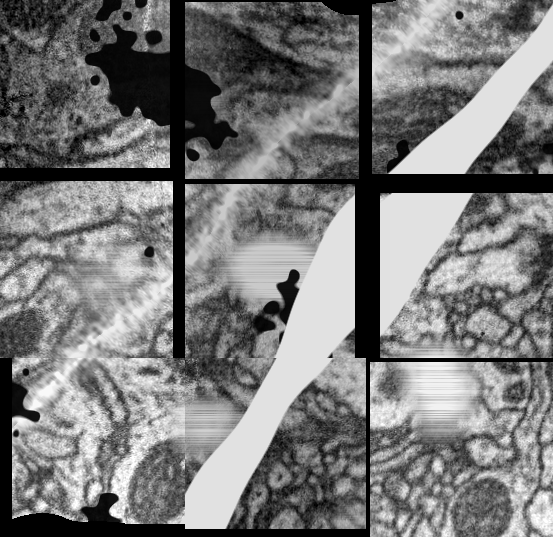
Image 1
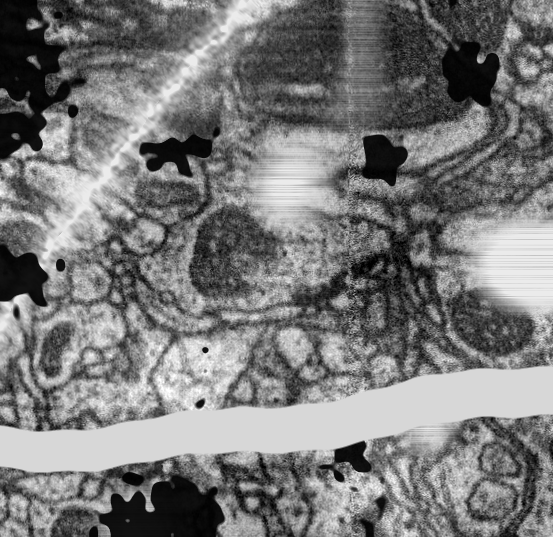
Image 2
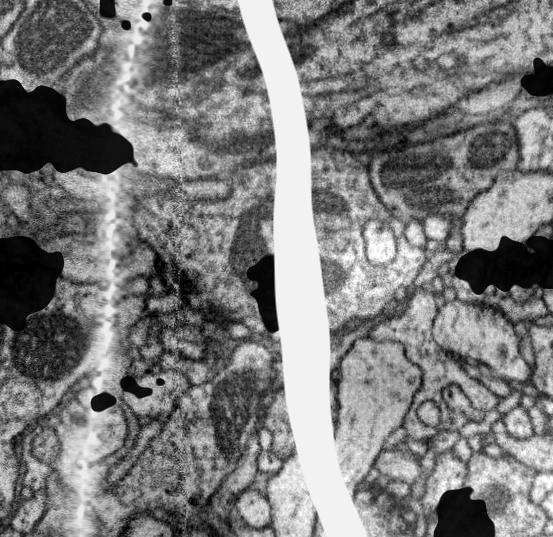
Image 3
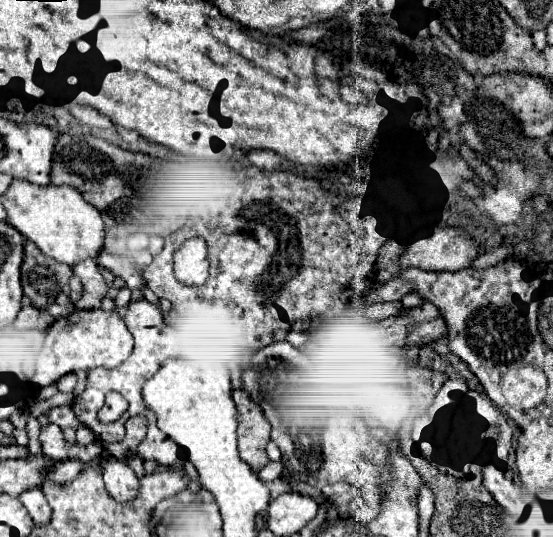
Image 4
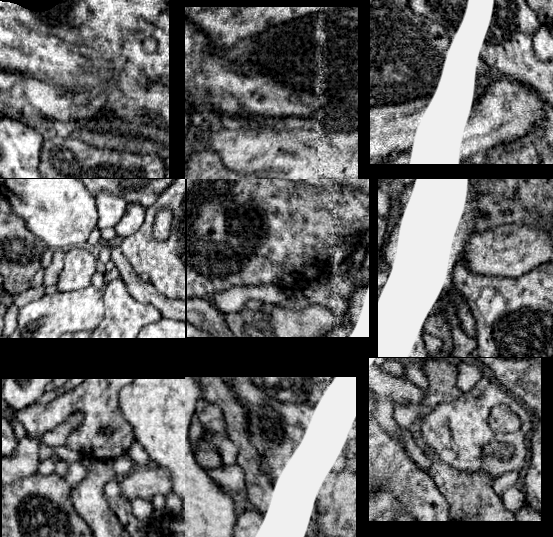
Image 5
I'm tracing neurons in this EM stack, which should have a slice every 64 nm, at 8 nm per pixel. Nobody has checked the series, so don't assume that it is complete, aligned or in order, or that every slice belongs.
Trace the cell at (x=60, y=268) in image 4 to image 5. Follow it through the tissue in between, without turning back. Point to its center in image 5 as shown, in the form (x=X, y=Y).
(x=19, y=255)

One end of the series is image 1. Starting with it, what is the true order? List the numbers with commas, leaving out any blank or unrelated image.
1, 2, 5, 3, 4

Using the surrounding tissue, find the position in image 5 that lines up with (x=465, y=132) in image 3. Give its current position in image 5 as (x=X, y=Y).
(x=82, y=141)

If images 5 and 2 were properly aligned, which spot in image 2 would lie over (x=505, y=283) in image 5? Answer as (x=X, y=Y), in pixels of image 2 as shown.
(x=461, y=264)

